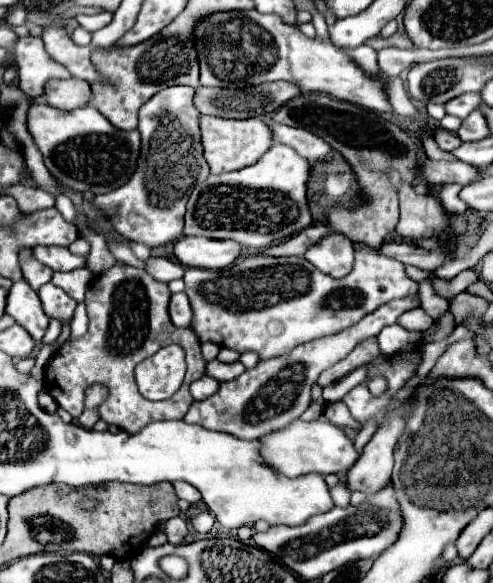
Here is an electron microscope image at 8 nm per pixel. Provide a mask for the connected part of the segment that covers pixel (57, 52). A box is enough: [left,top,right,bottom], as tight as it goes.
[42,27,98,83]

